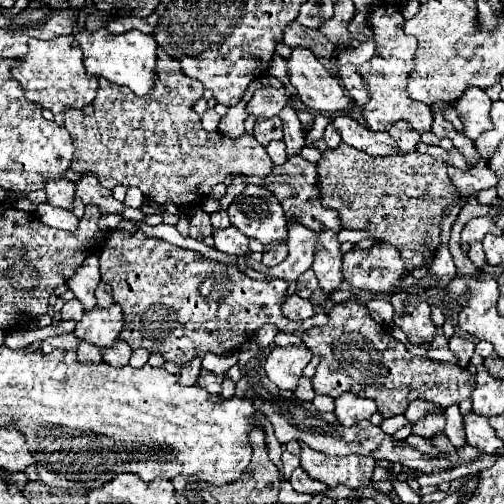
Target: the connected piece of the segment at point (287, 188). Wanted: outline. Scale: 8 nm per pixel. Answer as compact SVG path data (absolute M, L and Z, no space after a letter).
M295 155L291 159L287 159L287 163L283 163L283 165L275 165L271 175L265 177L265 181L269 181L269 189L275 193L275 197L283 205L285 215L289 219L295 219L295 221L299 221L301 225L305 225L307 229L313 229L313 231L319 231L321 225L327 227L327 229L333 229L335 233L341 231L339 215L333 209L323 207L321 201L319 201L317 167L309 161L305 161L301 155Z

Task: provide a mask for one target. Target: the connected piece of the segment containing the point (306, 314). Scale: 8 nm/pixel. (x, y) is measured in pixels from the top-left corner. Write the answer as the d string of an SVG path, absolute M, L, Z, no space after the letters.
M289 295L287 301L281 305L281 311L291 321L305 321L315 315L313 305L307 299L301 299L299 295Z

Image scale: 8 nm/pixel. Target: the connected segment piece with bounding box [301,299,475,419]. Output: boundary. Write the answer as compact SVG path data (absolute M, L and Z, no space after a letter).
M357 299L337 303L329 311L329 323L307 329L301 339L315 355L321 357L311 379L317 395L339 397L349 391L359 397L369 397L377 403L383 419L403 415L407 405L415 399L431 401L435 407L445 411L449 406L470 398L475 387L475 378L467 369L447 361L411 355L401 341L371 319L367 307Z

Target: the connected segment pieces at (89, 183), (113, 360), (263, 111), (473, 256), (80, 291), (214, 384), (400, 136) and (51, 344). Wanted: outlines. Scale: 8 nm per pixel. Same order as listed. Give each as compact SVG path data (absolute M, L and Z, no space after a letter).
M81 175L81 181L77 183L77 197L85 205L97 205L103 215L107 215L107 213L121 213L123 207L125 207L123 203L113 199L111 191L105 189L95 179L95 175Z
M117 339L115 345L111 349L101 349L103 353L103 359L109 363L109 365L115 365L115 367L125 367L129 363L129 357L131 357L131 347L125 345L125 341Z
M261 87L253 93L253 99L247 103L247 111L255 117L273 117L287 105L289 99L289 93L283 89Z
M473 243L471 247L469 247L469 253L467 253L467 257L475 263L475 267L483 267L485 265L485 255L483 255L483 251L481 251L481 243Z
M97 255L87 257L83 265L75 271L75 275L67 281L69 289L75 293L75 297L81 301L83 309L89 311L95 307L95 287L99 285L99 261Z
M203 371L197 383L199 383L203 389L207 389L209 393L221 393L221 383L223 383L223 379L225 379L225 377L221 377L221 375Z
M399 121L391 127L391 137L397 141L401 153L409 153L415 149L415 145L419 143L419 133L415 133L415 129L411 129L411 125L407 125L407 121Z
M61 333L59 337L49 337L43 341L41 351L43 353L51 353L53 349L63 349L63 351L77 351L77 337L73 333Z

